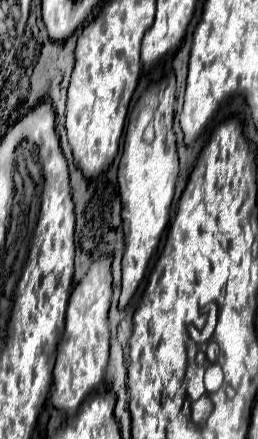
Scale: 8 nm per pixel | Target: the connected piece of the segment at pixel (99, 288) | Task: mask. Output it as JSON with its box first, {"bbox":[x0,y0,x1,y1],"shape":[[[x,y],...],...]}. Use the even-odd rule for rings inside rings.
{"bbox":[53,255,111,415],"shape":[[[103,255],[91,263],[85,277],[71,291],[67,313],[65,313],[65,333],[57,347],[57,361],[53,369],[53,405],[75,415],[81,401],[93,391],[93,387],[103,379],[107,357],[109,357],[109,307],[111,307],[111,255]]]}

